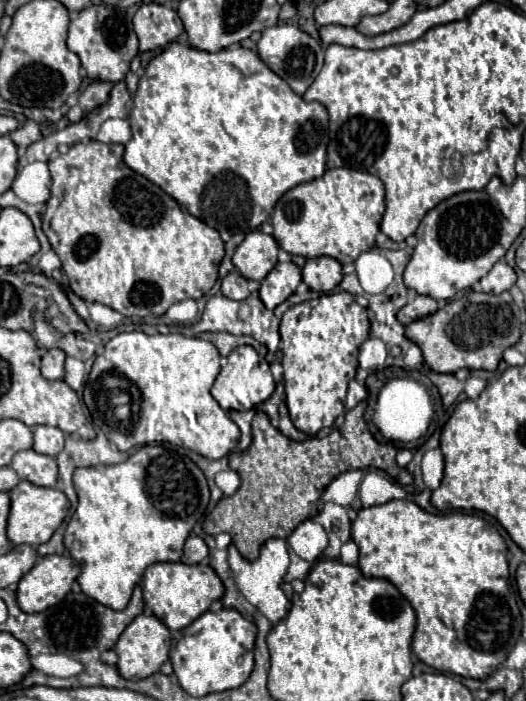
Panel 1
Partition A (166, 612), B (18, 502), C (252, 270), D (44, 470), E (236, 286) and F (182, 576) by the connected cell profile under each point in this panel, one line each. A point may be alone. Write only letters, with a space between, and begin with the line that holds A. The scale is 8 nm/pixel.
A F
B
C
D
E

